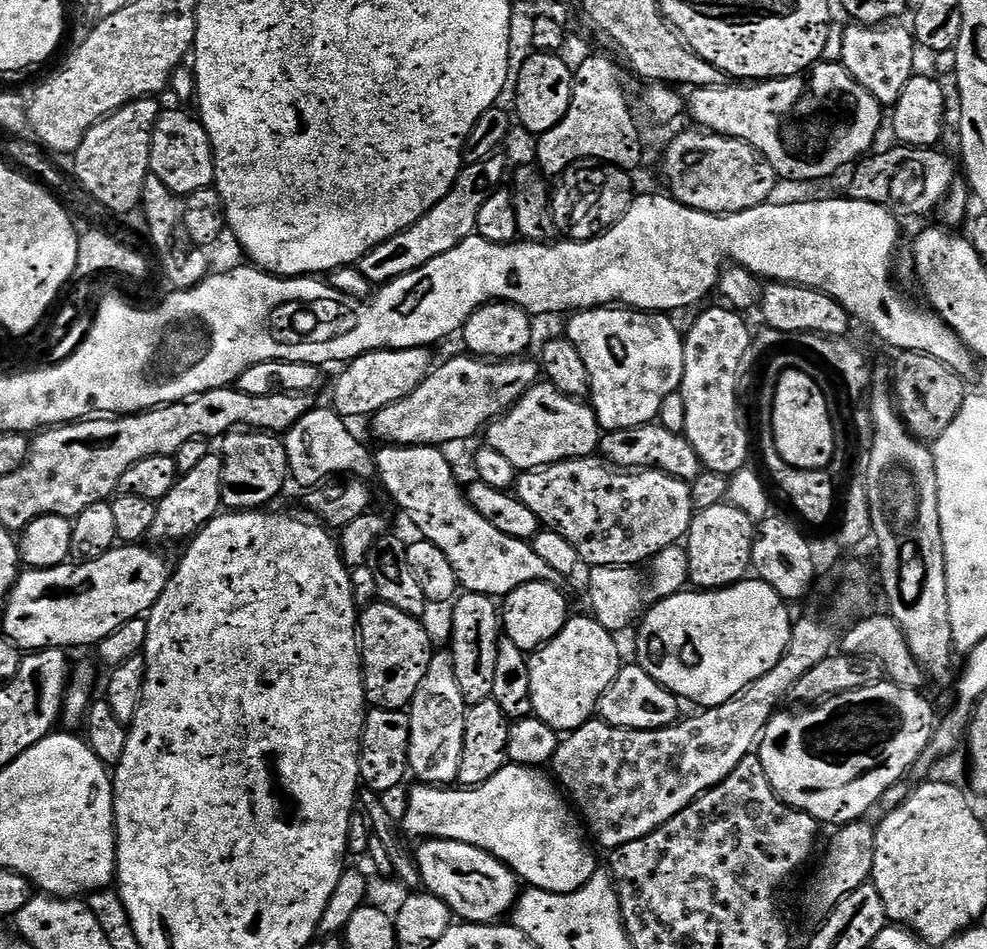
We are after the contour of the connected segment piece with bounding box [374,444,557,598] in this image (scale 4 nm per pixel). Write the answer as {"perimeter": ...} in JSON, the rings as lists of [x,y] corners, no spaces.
{"perimeter":[[[388,444],[380,453],[376,452],[374,459],[378,480],[384,483],[388,496],[408,515],[408,520],[417,528],[419,535],[425,540],[434,542],[446,558],[450,558],[450,566],[454,566],[454,574],[458,574],[458,582],[464,592],[473,592],[493,598],[509,596],[518,586],[526,586],[526,582],[535,580],[547,580],[549,582],[557,579],[556,572],[550,568],[538,554],[534,554],[531,543],[527,540],[510,538],[510,534],[502,534],[495,526],[490,526],[478,510],[469,502],[465,489],[460,488],[456,481],[456,472],[452,464],[443,456],[439,447],[431,444]]]}

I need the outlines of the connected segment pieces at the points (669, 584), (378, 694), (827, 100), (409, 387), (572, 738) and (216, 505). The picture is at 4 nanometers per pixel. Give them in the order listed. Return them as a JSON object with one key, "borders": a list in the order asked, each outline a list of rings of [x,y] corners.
{"borders":[[[[677,546],[662,550],[651,561],[652,577],[648,584],[639,576],[635,567],[615,568],[614,566],[598,566],[589,571],[588,600],[592,603],[591,615],[597,622],[613,634],[621,634],[628,627],[635,625],[643,617],[646,609],[657,600],[681,591],[689,583],[688,558],[683,547]]],[[[377,602],[367,605],[358,616],[358,635],[364,669],[364,695],[373,708],[407,709],[414,694],[426,678],[426,670],[434,655],[432,640],[424,629],[423,619]]],[[[821,62],[813,64],[807,72],[798,76],[784,76],[781,80],[765,80],[763,82],[732,82],[726,88],[693,88],[686,100],[687,115],[692,115],[697,120],[701,129],[709,132],[716,132],[719,136],[732,136],[736,140],[746,142],[750,146],[754,146],[766,159],[770,162],[770,166],[774,166],[777,177],[781,181],[784,180],[824,180],[827,176],[835,174],[839,168],[847,169],[849,166],[855,165],[865,154],[873,151],[872,143],[876,140],[876,135],[880,132],[880,123],[885,123],[886,112],[882,105],[874,98],[874,94],[870,94],[862,86],[858,86],[858,82],[854,82],[851,74],[845,70],[843,64],[833,62]]],[[[389,348],[379,352],[367,352],[357,360],[343,365],[344,373],[332,388],[331,407],[338,415],[365,416],[371,418],[378,410],[406,398],[428,377],[434,367],[433,353],[427,348]]],[[[804,616],[801,620],[799,617],[792,625],[788,648],[782,654],[778,666],[774,666],[770,674],[762,674],[758,682],[751,684],[739,696],[730,698],[730,702],[722,702],[722,706],[717,708],[705,708],[699,713],[701,716],[692,716],[689,720],[681,719],[668,728],[639,732],[629,728],[615,728],[605,720],[593,718],[581,728],[565,735],[550,768],[559,787],[567,793],[575,811],[582,817],[591,839],[597,845],[600,843],[602,847],[608,848],[607,850],[615,850],[626,846],[626,842],[646,838],[646,834],[662,827],[670,822],[670,818],[686,810],[686,806],[693,804],[703,792],[722,783],[736,769],[738,762],[742,762],[742,758],[753,755],[764,734],[764,725],[776,715],[783,705],[780,703],[789,699],[794,682],[798,682],[798,678],[802,678],[802,674],[807,674],[813,666],[818,666],[822,658],[833,655],[837,644],[838,632],[836,636],[834,625],[827,624],[816,616]]],[[[209,454],[206,458],[202,458],[202,462],[198,462],[198,466],[193,466],[190,470],[186,470],[177,479],[174,490],[170,490],[170,494],[166,494],[166,498],[156,501],[156,517],[154,518],[154,526],[150,526],[148,536],[156,540],[184,540],[196,535],[201,528],[205,528],[216,516],[222,512],[222,466],[224,465],[223,455]]]]}

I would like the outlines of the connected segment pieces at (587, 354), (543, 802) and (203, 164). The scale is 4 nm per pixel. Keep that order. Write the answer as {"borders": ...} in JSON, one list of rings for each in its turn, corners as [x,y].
{"borders":[[[[605,306],[573,311],[567,320],[568,340],[578,346],[578,354],[582,354],[586,370],[590,370],[590,403],[596,411],[601,429],[613,432],[653,423],[659,417],[656,415],[663,410],[664,403],[671,396],[673,399],[677,395],[684,373],[684,336],[681,329],[680,332],[676,329],[672,321],[675,319],[662,312],[641,312],[627,306]]],[[[509,762],[490,778],[490,782],[479,784],[477,788],[420,784],[408,796],[404,828],[410,835],[424,840],[453,840],[481,848],[512,869],[525,885],[558,894],[576,892],[598,871],[596,856],[592,853],[593,845],[581,817],[573,811],[567,799],[560,800],[562,792],[553,777],[544,774],[541,769],[524,768]]],[[[161,111],[150,142],[150,166],[151,175],[158,177],[165,186],[170,186],[170,190],[174,190],[174,194],[181,198],[194,194],[194,190],[215,185],[216,167],[212,143],[193,113],[191,116],[188,112]]]]}

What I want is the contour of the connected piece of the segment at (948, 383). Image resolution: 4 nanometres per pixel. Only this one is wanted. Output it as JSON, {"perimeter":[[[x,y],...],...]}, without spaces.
{"perimeter":[[[901,352],[895,358],[894,399],[900,417],[914,436],[919,436],[925,442],[934,442],[946,430],[946,426],[954,422],[958,410],[962,410],[966,399],[965,377],[946,366],[946,362],[930,358],[930,354]]]}

